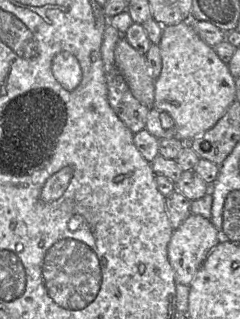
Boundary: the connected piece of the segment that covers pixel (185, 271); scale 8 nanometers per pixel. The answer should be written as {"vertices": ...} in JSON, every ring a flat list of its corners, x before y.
{"vertices":[[190,214,174,230,168,243,168,260,175,272,175,281,190,285,209,252,222,236,210,219]]}

